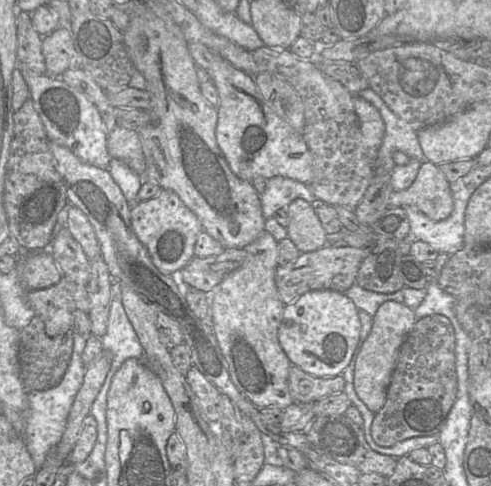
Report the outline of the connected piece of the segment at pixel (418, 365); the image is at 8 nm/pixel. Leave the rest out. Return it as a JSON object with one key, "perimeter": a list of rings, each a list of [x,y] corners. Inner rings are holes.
{"perimeter":[[[441,314],[418,319],[400,347],[386,402],[372,422],[375,443],[392,447],[413,437],[438,435],[456,400],[457,385],[455,333],[451,321]]]}

